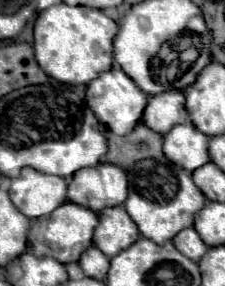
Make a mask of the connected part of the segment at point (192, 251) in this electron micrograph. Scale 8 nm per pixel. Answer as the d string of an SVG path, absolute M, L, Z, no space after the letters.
M193 228L181 230L181 232L173 238L173 244L175 244L175 248L177 248L181 254L185 254L187 258L191 258L193 262L199 262L199 258L207 252L205 242L199 238L199 234L197 234Z

